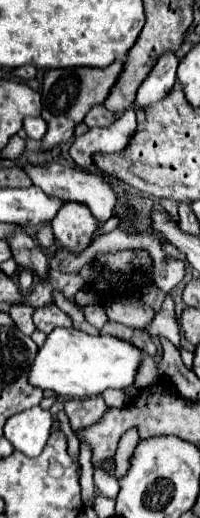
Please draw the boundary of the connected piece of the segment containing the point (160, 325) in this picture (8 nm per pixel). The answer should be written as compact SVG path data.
M167 294L163 308L155 314L153 322L149 326L145 326L145 332L149 336L157 336L157 338L167 338L171 340L176 347L180 347L181 332L177 326L177 314L175 314L175 302L173 296Z

